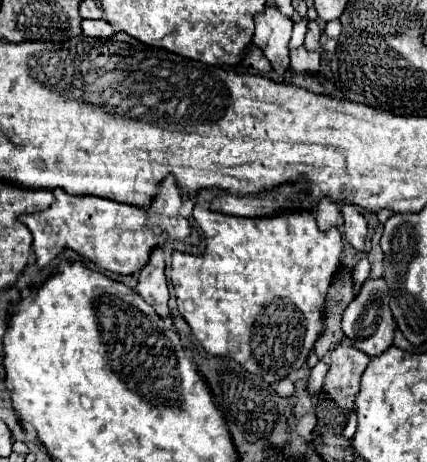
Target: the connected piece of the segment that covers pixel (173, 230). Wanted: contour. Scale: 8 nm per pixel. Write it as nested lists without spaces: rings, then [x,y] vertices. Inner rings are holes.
[[[168,175],[158,187],[158,195],[150,209],[130,207],[102,197],[72,197],[62,189],[56,189],[54,197],[56,203],[50,209],[20,215],[20,221],[32,233],[32,247],[40,269],[48,267],[62,251],[72,249],[110,273],[134,275],[148,263],[152,249],[164,247],[168,239],[186,241],[190,245],[200,243],[200,237],[194,233],[188,219],[180,217],[178,213],[182,201],[172,175]]]

